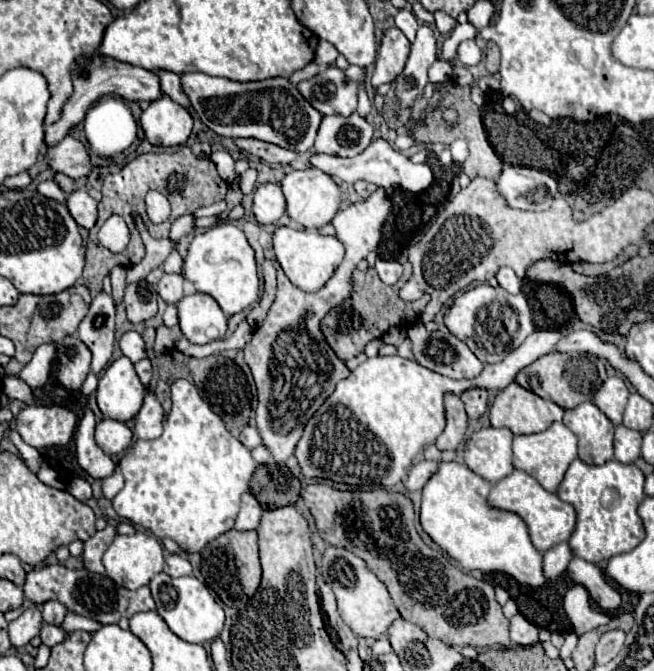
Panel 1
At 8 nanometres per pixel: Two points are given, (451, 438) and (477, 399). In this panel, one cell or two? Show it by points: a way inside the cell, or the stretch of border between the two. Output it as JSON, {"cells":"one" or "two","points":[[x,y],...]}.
{"cells":"two","points":[[460,397],[460,399],[463,401],[463,404],[465,404],[465,410],[467,411],[468,421],[470,423]]}

